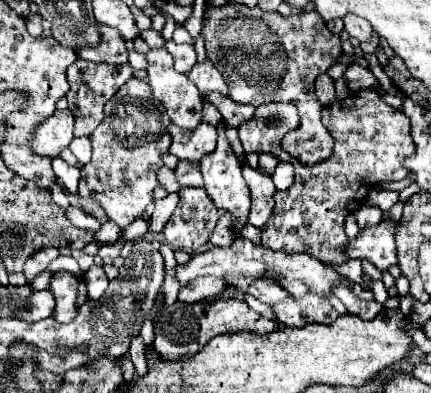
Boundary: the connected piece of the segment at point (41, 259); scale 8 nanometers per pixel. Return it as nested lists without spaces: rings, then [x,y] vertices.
[[[50,247],[50,249],[42,249],[42,251],[38,251],[34,257],[30,257],[30,259],[26,261],[26,265],[24,265],[24,275],[26,275],[26,279],[32,281],[36,275],[40,275],[40,273],[50,265],[50,261],[54,261],[58,255],[60,255],[58,249]]]

